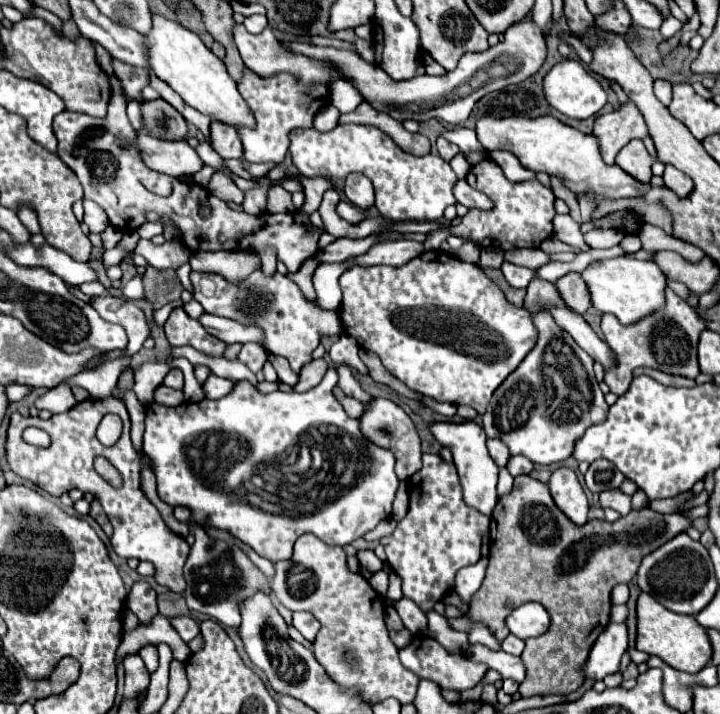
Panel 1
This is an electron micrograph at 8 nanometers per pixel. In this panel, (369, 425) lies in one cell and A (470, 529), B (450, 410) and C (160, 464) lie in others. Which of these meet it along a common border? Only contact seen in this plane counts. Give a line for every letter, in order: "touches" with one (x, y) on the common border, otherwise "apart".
A: touches (418, 469)
B: apart
C: touches (379, 447)

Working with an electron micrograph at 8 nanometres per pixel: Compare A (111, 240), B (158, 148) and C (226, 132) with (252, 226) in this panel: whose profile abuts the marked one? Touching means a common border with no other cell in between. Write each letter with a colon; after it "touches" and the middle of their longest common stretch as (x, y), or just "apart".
A: touches (116, 227)
B: touches (139, 154)
C: apart

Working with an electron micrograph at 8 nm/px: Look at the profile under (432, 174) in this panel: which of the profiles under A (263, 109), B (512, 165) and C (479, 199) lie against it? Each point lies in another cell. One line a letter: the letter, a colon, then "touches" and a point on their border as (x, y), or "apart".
A: touches (291, 131)
B: apart
C: touches (453, 190)

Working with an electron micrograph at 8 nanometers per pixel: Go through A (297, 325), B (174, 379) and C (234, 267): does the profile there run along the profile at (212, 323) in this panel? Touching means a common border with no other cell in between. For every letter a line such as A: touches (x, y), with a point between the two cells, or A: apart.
A: touches (239, 321)
B: apart
C: apart

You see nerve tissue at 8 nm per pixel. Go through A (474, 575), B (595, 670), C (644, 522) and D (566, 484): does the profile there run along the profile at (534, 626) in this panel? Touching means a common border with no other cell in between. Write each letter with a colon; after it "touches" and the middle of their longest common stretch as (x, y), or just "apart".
A: apart
B: apart
C: touches (521, 604)
D: apart

